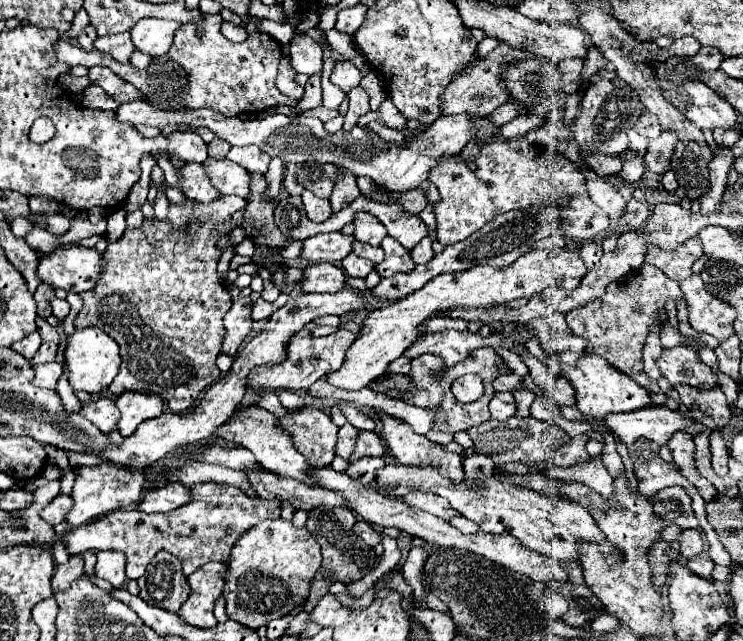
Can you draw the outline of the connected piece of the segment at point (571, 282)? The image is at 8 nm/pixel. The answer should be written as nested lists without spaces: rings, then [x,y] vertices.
[[[556,248],[556,250],[532,250],[522,254],[516,262],[512,262],[508,268],[494,268],[494,266],[476,266],[464,272],[448,272],[432,278],[424,288],[408,294],[406,298],[372,310],[360,332],[358,338],[352,342],[352,346],[346,350],[344,364],[328,372],[324,380],[334,384],[336,388],[342,390],[360,390],[364,388],[370,380],[380,376],[386,366],[402,356],[402,352],[416,340],[418,336],[418,324],[422,324],[426,318],[448,310],[448,308],[474,308],[474,306],[486,306],[494,302],[512,302],[514,298],[532,298],[534,294],[552,288],[552,286],[562,286],[566,290],[572,290],[574,286],[580,284],[582,276],[586,274],[586,264],[580,256],[578,250],[566,250],[566,248]]]

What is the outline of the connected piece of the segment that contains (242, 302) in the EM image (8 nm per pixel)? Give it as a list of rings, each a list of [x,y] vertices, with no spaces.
[[[250,296],[234,298],[232,308],[224,316],[226,336],[224,336],[222,352],[234,356],[238,346],[242,344],[242,340],[250,334],[252,324],[254,324],[254,320],[252,320],[252,300],[250,300]]]

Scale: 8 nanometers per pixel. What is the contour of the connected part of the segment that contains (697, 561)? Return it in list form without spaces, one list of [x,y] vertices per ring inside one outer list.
[[[696,556],[696,558],[688,560],[686,566],[688,566],[696,576],[700,576],[700,578],[712,582],[712,568],[714,568],[714,562],[712,562],[708,556]]]

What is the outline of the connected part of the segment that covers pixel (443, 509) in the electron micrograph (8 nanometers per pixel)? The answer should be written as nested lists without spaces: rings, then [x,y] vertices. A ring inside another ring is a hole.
[[[410,492],[402,498],[408,506],[416,508],[416,510],[424,510],[430,512],[446,522],[450,522],[454,516],[458,516],[458,512],[448,504],[448,500],[436,496],[436,494],[428,494],[428,492]]]

